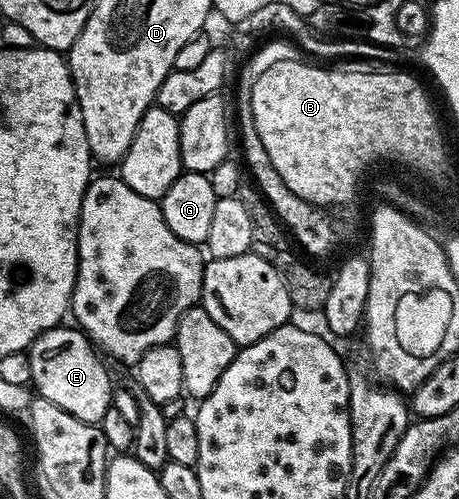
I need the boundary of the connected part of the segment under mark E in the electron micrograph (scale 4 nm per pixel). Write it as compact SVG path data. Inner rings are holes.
M59 324L52 330L44 331L28 347L33 389L37 397L52 400L52 404L64 408L64 412L85 422L101 423L104 412L112 408L110 374L106 371L106 366L102 363L103 355L96 349L94 342L81 329L66 325Z

